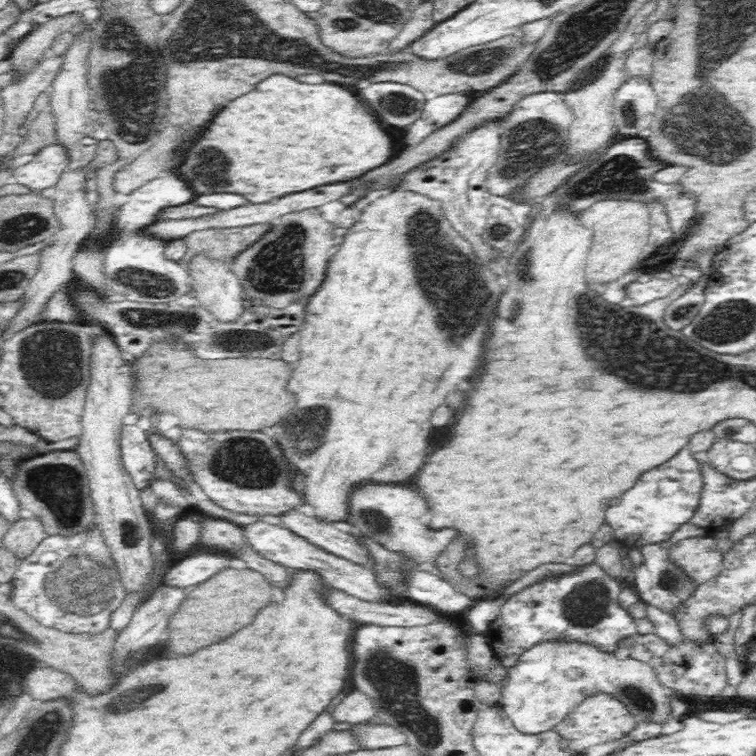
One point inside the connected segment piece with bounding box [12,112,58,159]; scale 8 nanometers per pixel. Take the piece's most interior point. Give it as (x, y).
(41, 132)

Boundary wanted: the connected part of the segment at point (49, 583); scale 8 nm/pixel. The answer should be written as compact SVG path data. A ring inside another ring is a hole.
M95 522L81 532L47 534L28 556L19 558L10 586L9 594L15 607L28 613L42 626L69 633L100 632L108 627L108 614L124 600L126 590L103 530Z

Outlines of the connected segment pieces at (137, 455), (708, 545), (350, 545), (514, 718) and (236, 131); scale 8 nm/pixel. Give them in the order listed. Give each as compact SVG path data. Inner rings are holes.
M123 425L120 428L119 445L120 462L136 490L150 486L155 478L157 458L146 441L146 432L136 425Z
M712 535L681 540L674 546L671 555L691 578L700 583L718 576L724 568L724 555Z
M290 511L285 515L271 519L269 523L271 525L278 524L298 536L307 538L312 544L336 556L361 563L363 566L368 564L368 555L354 541L354 537L334 527L332 522L307 517L300 511Z
M546 638L532 644L518 656L517 664L508 668L501 684L501 705L514 727L522 733L540 733L554 729L590 696L604 693L616 698L637 716L638 721L655 720L664 723L670 714L673 690L660 682L650 665L642 660L619 655L618 651L604 650L599 646L567 638Z
M274 74L258 82L252 92L240 96L238 100L232 100L226 108L222 108L204 128L204 132L198 134L192 148L185 147L181 150L181 156L180 166L173 172L182 176L182 180L194 190L194 194L210 194L210 190L246 194L246 200L260 204L276 196L328 184L330 180L358 178L360 174L366 174L368 170L374 170L388 162L388 158L392 156L392 140L350 90L338 84L304 84L290 76ZM338 160L340 168L314 168L328 166L330 162L338 164Z

